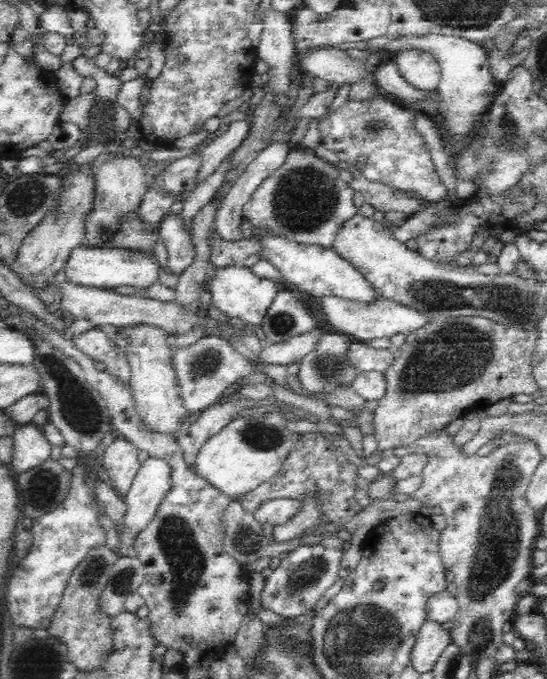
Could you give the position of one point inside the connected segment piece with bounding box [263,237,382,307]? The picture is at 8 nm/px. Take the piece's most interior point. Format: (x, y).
(319, 271)

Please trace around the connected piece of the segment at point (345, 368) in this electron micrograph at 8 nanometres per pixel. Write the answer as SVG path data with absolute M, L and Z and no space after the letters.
M324 329L318 348L302 358L299 377L308 391L328 393L339 384L351 384L356 372L346 363L344 354L350 338Z

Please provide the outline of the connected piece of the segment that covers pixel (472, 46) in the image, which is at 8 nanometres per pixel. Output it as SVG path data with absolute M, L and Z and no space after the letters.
M430 31L428 34L416 34L415 32L392 32L392 34L382 34L388 35L388 40L380 46L377 50L379 54L382 54L384 60L394 61L396 57L399 57L404 53L426 53L434 60L441 72L441 82L440 91L443 92L445 102L439 114L443 114L445 118L445 124L447 124L447 130L453 132L455 136L460 136L464 134L468 128L472 128L476 124L476 118L478 114L485 109L488 109L491 100L493 99L490 95L484 95L484 90L486 88L494 88L495 85L499 83L496 82L492 76L490 76L488 57L486 50L482 49L478 43L470 41L470 39L456 37L456 35L438 34L436 31Z

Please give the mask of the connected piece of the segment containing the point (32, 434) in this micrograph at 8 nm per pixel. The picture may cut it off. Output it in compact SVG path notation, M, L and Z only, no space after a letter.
M19 424L13 436L13 467L18 472L38 466L49 458L51 448L42 426Z

